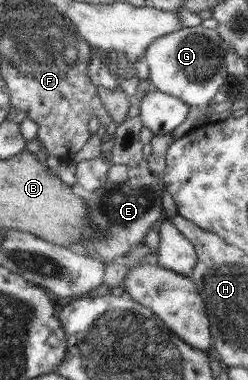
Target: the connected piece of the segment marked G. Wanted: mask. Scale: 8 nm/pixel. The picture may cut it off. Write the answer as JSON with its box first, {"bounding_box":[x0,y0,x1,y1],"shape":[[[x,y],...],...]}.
{"bounding_box":[143,26,227,107],"shape":[[[202,26],[176,30],[154,39],[144,50],[143,61],[148,65],[148,82],[156,91],[182,100],[189,107],[208,105],[220,87],[227,73],[224,54],[226,45],[215,30]]]}

